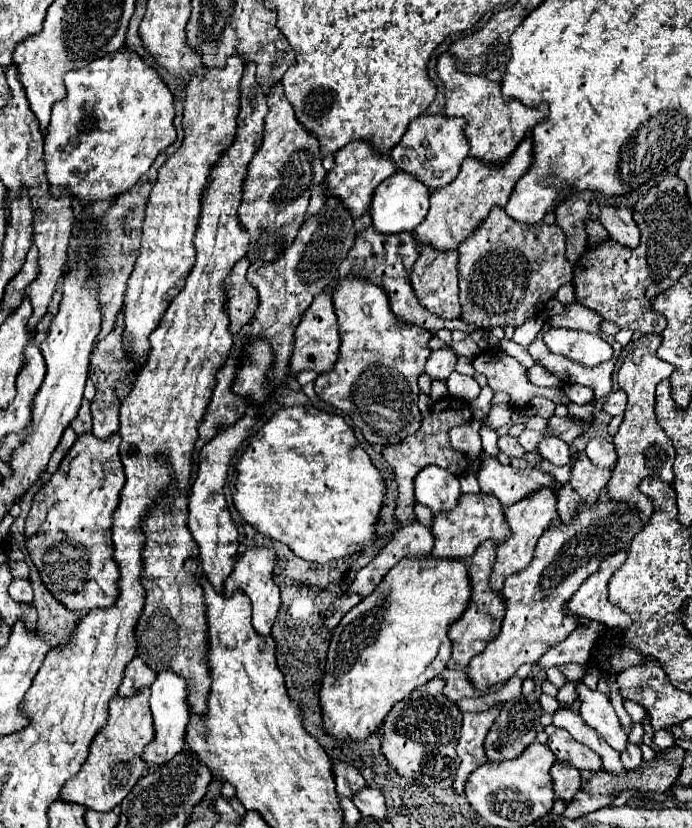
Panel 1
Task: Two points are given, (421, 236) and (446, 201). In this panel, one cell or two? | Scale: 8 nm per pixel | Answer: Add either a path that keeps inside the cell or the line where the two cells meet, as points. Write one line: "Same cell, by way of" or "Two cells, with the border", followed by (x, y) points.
Same cell, by way of (441, 222)

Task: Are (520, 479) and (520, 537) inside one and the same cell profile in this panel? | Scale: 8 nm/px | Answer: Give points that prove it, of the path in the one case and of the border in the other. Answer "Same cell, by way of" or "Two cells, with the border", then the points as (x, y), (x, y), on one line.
Two cells, with the border (504, 507), (520, 502), (525, 496), (534, 493), (535, 490), (541, 489), (543, 486), (557, 488)

